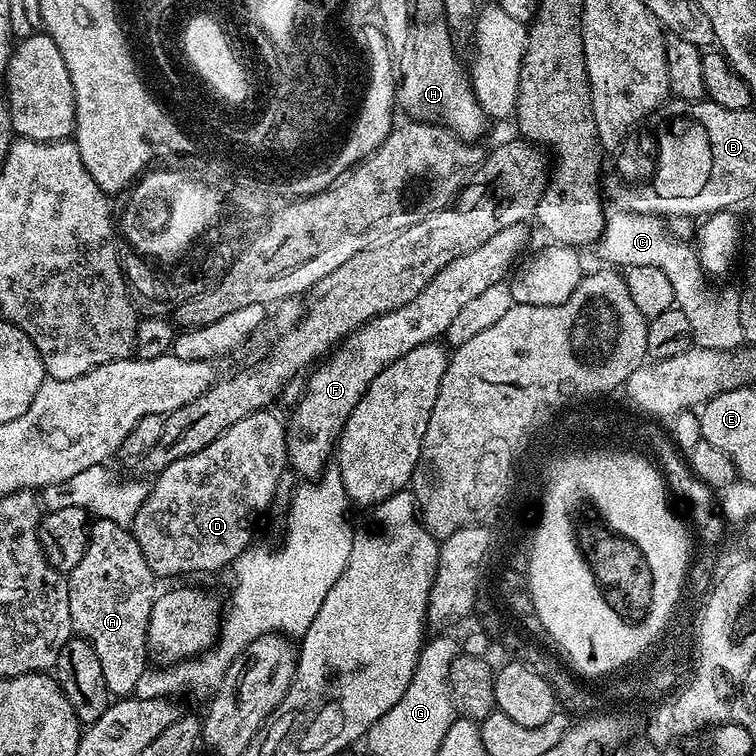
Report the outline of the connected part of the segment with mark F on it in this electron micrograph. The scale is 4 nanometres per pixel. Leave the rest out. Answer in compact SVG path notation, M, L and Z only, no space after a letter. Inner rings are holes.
M524 224L506 226L506 230L494 234L490 242L482 242L478 250L470 250L470 254L454 258L454 262L438 270L414 302L406 302L406 306L398 310L367 320L361 328L340 341L324 362L328 364L321 363L311 373L313 376L309 378L292 417L287 417L286 446L291 471L304 476L300 478L308 482L324 475L329 467L328 455L331 452L333 455L340 431L344 429L354 406L358 406L362 394L366 394L368 384L382 374L387 364L398 362L402 354L410 354L414 346L422 346L431 340L439 341L466 302L471 302L488 287L501 283L513 271L514 265L521 259L520 251L528 244L526 229Z

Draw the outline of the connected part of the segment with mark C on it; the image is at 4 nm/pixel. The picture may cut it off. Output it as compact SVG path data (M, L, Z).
M611 211L605 219L603 234L595 245L601 263L627 270L634 266L653 266L662 270L673 287L675 307L684 312L691 328L692 344L702 349L735 351L745 341L742 334L741 312L737 297L714 296L707 282L708 276L701 266L695 247L685 239L667 230L657 217Z

